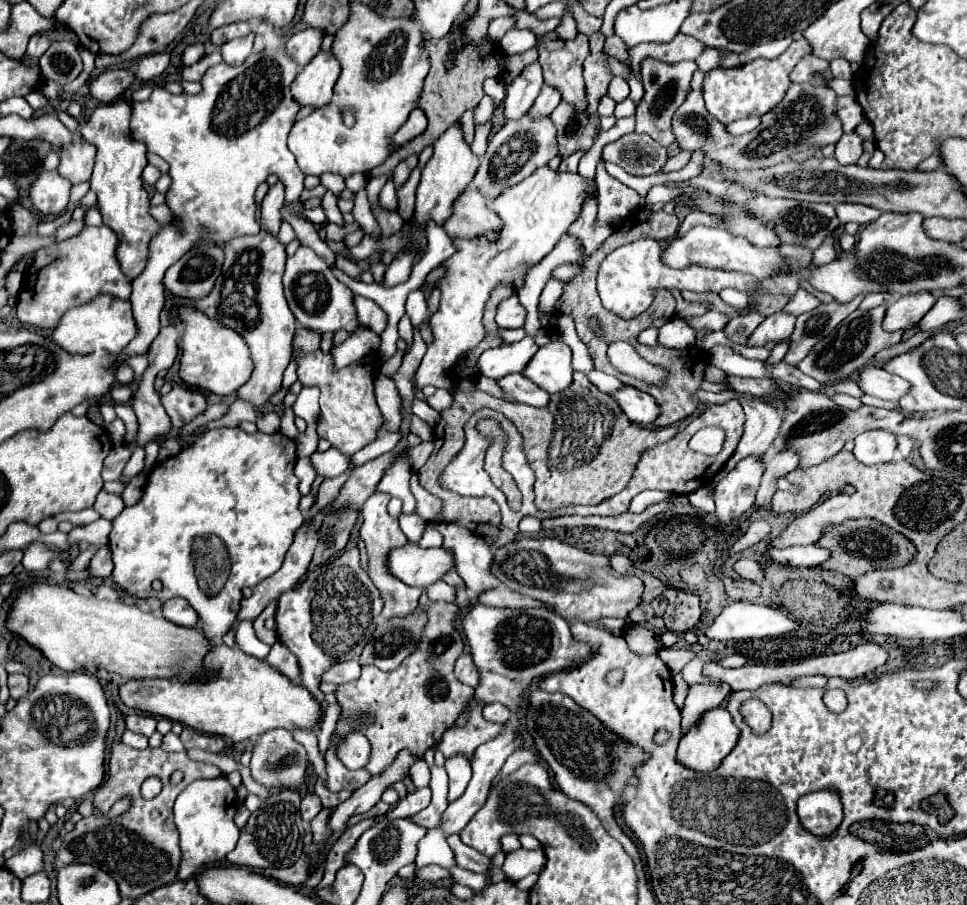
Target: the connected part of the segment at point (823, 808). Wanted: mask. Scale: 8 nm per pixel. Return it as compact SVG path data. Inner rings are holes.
M817 791L801 797L797 803L797 813L801 825L813 835L831 835L843 819L839 795L833 791Z

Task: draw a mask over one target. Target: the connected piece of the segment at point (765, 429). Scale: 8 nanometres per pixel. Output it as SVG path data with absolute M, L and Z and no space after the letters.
M739 399L743 409L745 409L745 433L739 441L737 451L733 457L725 463L725 467L715 475L715 481L711 483L711 493L715 489L715 483L725 477L725 473L737 465L747 455L763 455L767 447L775 441L779 429L781 429L781 413L773 409L771 405L759 403L759 401L749 401L749 399Z

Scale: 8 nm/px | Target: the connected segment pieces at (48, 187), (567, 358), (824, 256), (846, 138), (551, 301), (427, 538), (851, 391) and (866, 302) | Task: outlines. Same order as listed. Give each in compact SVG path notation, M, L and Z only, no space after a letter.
M43 171L31 185L29 199L33 203L33 209L59 215L69 205L69 193L71 181L65 181L65 177L61 177L57 171Z
M551 341L531 357L523 371L529 381L547 393L559 393L571 385L571 349L563 341Z
M831 235L825 239L825 245L821 245L821 247L813 253L813 257L817 257L817 263L819 263L819 265L833 261L835 255L837 255L837 251L835 251L835 247L833 247L833 237L831 237Z
M857 133L851 135L843 135L839 139L839 143L835 145L835 159L841 161L841 165L851 165L857 163L857 159L863 153L863 145L861 145L861 137Z
M551 277L539 297L539 315L545 315L545 317L555 315L555 303L561 293L563 293L563 281L555 281Z
M425 529L423 531L423 537L419 539L419 547L441 547L441 543L443 543L443 537L441 537L441 533L439 531L435 531L435 529Z
M841 381L841 383L837 383L837 385L825 387L825 393L827 393L829 397L835 395L835 393L847 393L847 395L851 395L851 397L861 397L861 395L863 395L855 381Z
M870 293L864 297L858 309L868 311L869 309L885 304L889 298L889 293Z

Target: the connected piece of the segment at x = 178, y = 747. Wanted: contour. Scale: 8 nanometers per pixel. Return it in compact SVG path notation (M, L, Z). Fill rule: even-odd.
M167 733L167 735L163 737L161 749L163 749L163 751L171 751L171 753L175 753L175 751L185 751L185 749L183 749L183 743L179 741L179 737L177 737L175 733Z

